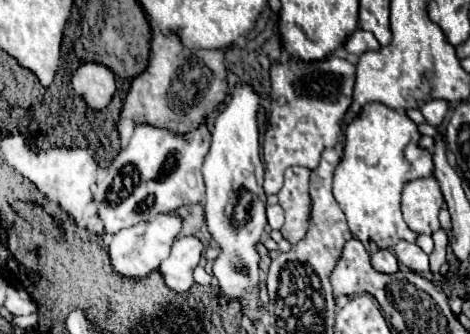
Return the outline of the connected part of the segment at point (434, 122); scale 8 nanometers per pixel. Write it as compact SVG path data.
M431 99L431 101L423 103L419 111L421 111L421 115L425 117L425 121L427 121L431 127L439 129L441 123L443 123L443 117L445 117L445 113L447 113L447 109L449 109L449 103L447 103L445 99Z

